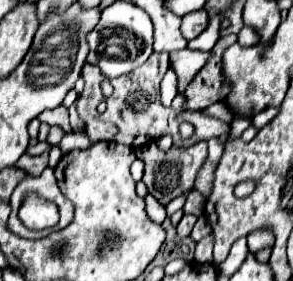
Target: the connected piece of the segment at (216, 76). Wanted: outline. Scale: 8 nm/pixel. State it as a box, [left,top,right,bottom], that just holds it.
[184,34,236,112]

